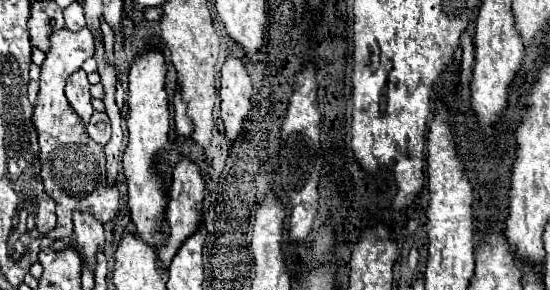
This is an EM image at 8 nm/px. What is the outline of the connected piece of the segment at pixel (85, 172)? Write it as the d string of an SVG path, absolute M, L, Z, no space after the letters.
M84 27L78 33L70 29L54 29L50 35L50 49L40 67L40 91L38 103L32 109L32 125L38 133L40 163L42 163L42 181L46 193L56 201L58 223L56 229L46 233L48 239L62 239L72 233L72 213L82 211L94 215L100 223L108 223L118 213L118 187L106 185L106 161L104 147L92 141L84 129L84 121L70 107L64 85L70 73L78 71L82 63L92 57L94 41L92 33Z

